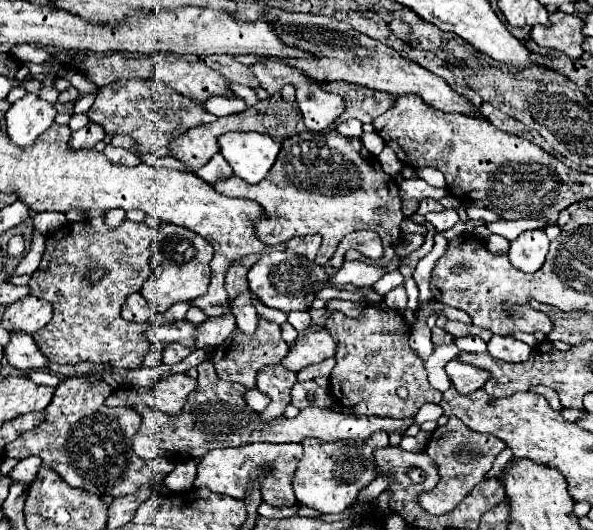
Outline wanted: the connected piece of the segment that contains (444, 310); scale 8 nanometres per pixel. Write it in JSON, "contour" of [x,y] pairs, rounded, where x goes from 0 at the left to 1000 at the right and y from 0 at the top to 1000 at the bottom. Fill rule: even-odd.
{"contour":[[[725,572],[725,575],[708,575],[705,591],[702,591],[702,609],[695,613],[695,625],[691,625],[691,655],[708,670],[712,681],[722,677],[722,670],[728,666],[732,651],[725,643],[725,621],[732,617],[735,609],[735,598],[739,594],[728,594],[728,591],[739,591],[742,594],[754,596],[755,604],[779,606],[779,609],[796,609],[793,594],[782,587],[772,583],[762,583],[749,572]],[[725,598],[725,602],[722,602]],[[718,602],[722,602],[722,613],[718,613]],[[725,617],[725,621],[722,621]]]}

